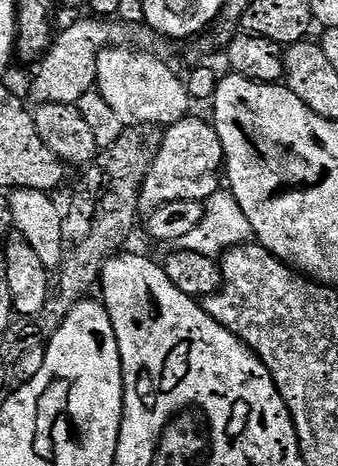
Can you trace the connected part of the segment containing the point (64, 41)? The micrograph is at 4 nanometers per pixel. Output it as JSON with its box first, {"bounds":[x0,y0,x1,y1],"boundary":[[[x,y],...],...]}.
{"bounds":[31,18,164,105],"boundary":[[[86,18],[71,24],[54,37],[53,45],[34,69],[35,81],[31,84],[31,96],[36,105],[74,104],[96,87],[97,62],[104,48],[130,46],[140,52],[162,53],[164,37],[146,26],[120,24],[107,18]]]}

